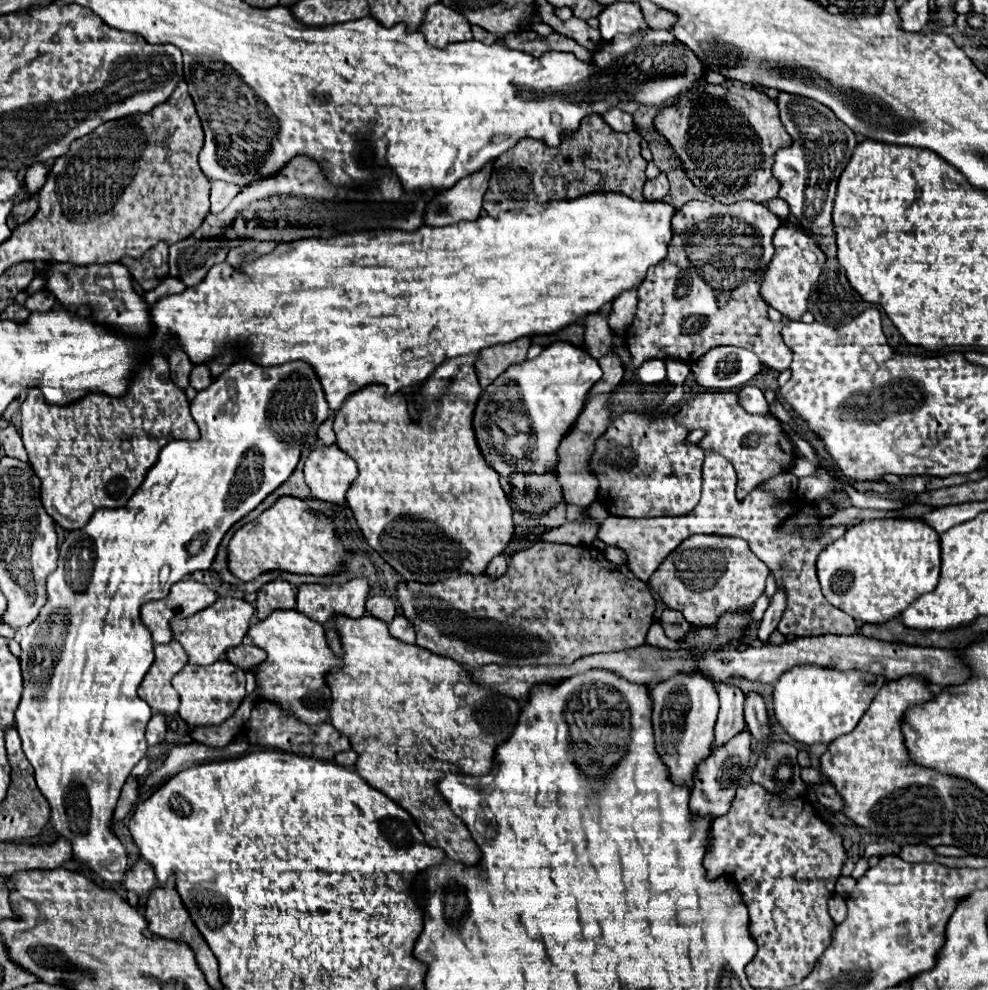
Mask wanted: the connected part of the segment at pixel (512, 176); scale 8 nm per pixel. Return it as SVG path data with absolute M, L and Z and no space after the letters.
M588 115L580 121L578 131L572 135L564 135L558 147L544 147L544 143L526 137L520 139L512 149L500 155L500 159L494 161L492 177L488 183L488 191L484 195L484 211L490 217L498 217L502 211L512 211L518 207L526 207L532 203L544 203L544 201L554 201L554 199L578 199L588 193L596 191L616 191L624 193L634 201L646 201L642 195L642 187L646 183L646 161L640 155L640 141L642 137L636 131L630 133L616 133L610 125L604 123L600 115Z

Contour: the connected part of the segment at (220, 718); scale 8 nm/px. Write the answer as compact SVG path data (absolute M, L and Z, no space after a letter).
M226 659L216 661L214 665L208 667L198 667L198 665L184 665L172 679L172 687L180 693L180 711L178 715L190 725L190 727L202 727L202 725L220 725L232 713L238 709L246 695L246 673L228 663Z

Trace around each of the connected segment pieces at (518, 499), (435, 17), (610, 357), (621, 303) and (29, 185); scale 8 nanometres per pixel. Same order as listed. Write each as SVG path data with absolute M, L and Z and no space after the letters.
M514 473L514 485L510 489L512 503L530 513L532 517L540 517L542 513L564 505L562 487L558 483L556 473L546 475L524 475Z
M436 3L428 9L426 21L422 23L420 31L434 47L446 47L448 43L472 39L470 23L464 19L464 15L458 15L442 3Z
M610 351L608 355L604 355L604 357L598 361L598 365L602 367L604 375L602 375L602 379L592 387L590 395L614 391L614 387L622 381L622 375L624 375L624 365L622 365L620 357L618 357L614 351Z
M630 289L626 293L620 293L620 297L616 297L616 301L612 303L612 311L608 315L612 331L621 333L632 324L636 315L636 303L638 303L636 289Z
M34 163L32 167L28 167L28 171L26 171L26 183L24 183L26 193L18 193L18 197L12 197L12 203L18 205L26 197L34 197L44 187L48 173L50 173L50 169L48 169L46 163Z

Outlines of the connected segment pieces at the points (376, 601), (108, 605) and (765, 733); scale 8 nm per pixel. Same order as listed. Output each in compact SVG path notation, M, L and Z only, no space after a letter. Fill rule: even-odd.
M370 595L366 601L366 611L384 623L390 623L396 615L396 605L388 595Z
M238 357L238 361L224 371L224 375L220 375L218 379L214 379L214 383L208 387L208 391L202 391L196 395L196 399L190 403L190 411L193 419L197 423L200 430L200 439L190 443L190 441L172 441L168 443L162 451L160 457L156 461L156 465L148 471L146 481L140 485L140 489L132 495L132 499L128 501L128 505L124 509L104 509L104 511L96 511L96 515L90 519L88 527L80 529L80 531L70 531L60 547L60 557L58 557L58 569L48 577L48 601L46 605L40 609L40 615L36 617L36 621L32 625L26 627L26 633L20 641L22 653L20 653L20 667L22 667L22 679L24 679L24 691L22 691L22 699L16 707L14 713L14 723L16 729L20 733L22 739L22 747L24 753L28 757L28 761L32 763L34 771L36 771L36 783L42 791L42 795L48 799L50 807L52 807L52 825L54 829L66 837L72 847L74 847L74 857L78 861L82 861L84 865L88 865L94 873L98 873L104 881L120 881L122 875L126 873L126 849L124 845L118 841L118 837L112 833L110 829L110 821L112 821L112 811L116 807L116 801L120 797L120 789L124 785L124 781L128 779L132 767L146 755L146 739L144 739L144 729L146 723L152 717L152 709L148 707L148 703L144 703L138 695L136 689L142 683L144 675L148 673L152 661L154 661L154 651L152 651L152 637L148 627L142 623L140 619L140 607L148 601L156 601L156 599L164 599L170 591L170 587L192 575L194 571L204 571L210 569L216 553L218 553L218 545L222 541L222 537L228 533L228 529L238 523L242 517L246 517L250 511L254 511L272 491L276 491L296 469L298 461L300 461L300 453L306 445L306 437L296 435L296 429L290 429L290 425L320 425L322 421L328 419L328 403L322 395L322 387L320 381L316 381L316 375L312 371L312 367L308 367L306 363L284 363L284 365L276 365L276 367L254 367L254 363L248 363L244 357ZM168 567L168 579L164 583L160 583L160 569Z
M750 693L746 695L746 707L744 707L744 717L748 731L754 735L756 741L764 741L770 737L770 725L768 725L768 713L764 707L764 701L760 695Z

